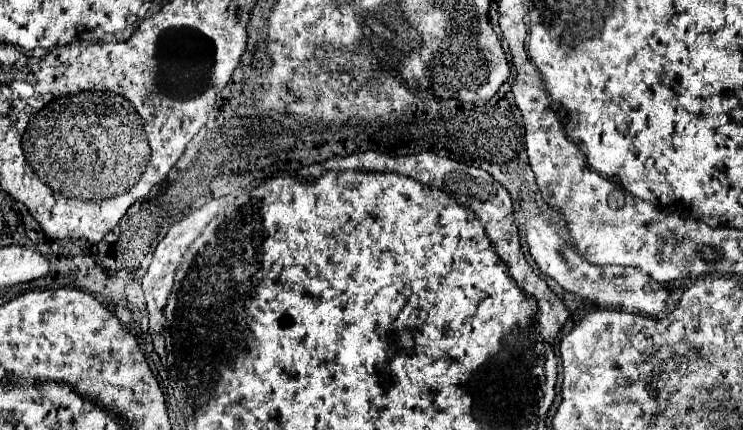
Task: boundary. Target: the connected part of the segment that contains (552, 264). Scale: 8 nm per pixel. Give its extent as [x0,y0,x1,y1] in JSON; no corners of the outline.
[527,216,669,316]

